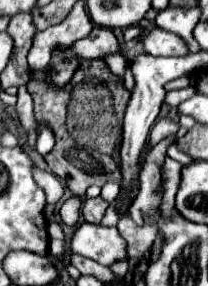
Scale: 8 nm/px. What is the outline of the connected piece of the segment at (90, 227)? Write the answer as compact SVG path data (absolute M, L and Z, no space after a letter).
M81 223L71 239L71 251L83 257L89 257L101 265L113 265L117 261L127 259L127 243L123 237L119 237L117 227L105 227L105 225L93 225L93 223Z

